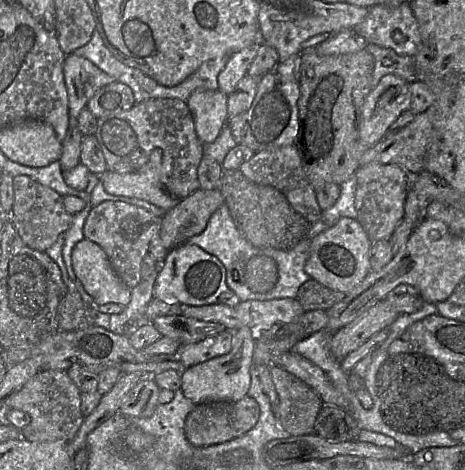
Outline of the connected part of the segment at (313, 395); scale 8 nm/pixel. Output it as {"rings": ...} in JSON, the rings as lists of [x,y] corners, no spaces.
{"rings":[[[271,366],[270,373],[279,398],[274,415],[281,427],[291,436],[313,434],[323,404],[319,395],[281,367]]]}

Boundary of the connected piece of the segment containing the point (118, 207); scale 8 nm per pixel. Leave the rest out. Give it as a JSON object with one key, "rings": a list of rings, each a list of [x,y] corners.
{"rings":[[[104,201],[92,207],[83,226],[84,239],[98,244],[124,284],[132,289],[141,281],[141,263],[152,238],[160,233],[162,218],[146,209],[119,201]]]}

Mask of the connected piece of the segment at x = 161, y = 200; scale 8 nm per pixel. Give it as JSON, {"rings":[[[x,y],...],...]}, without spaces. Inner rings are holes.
{"rings":[[[154,149],[148,162],[133,173],[120,174],[106,170],[99,175],[108,194],[145,200],[165,211],[172,209],[179,200],[171,196],[160,181],[162,150]]]}

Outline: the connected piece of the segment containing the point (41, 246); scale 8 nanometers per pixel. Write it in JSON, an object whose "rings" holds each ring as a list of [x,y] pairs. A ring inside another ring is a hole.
{"rings":[[[15,176],[13,188],[14,202],[8,217],[27,246],[38,251],[46,251],[61,233],[71,227],[73,215],[65,210],[63,197],[60,194],[34,181],[29,176]]]}

